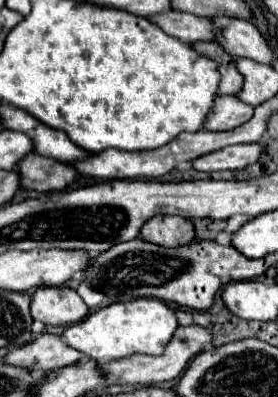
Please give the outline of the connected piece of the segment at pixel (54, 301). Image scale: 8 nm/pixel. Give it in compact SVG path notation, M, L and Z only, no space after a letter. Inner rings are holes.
M39 287L31 301L31 315L45 325L71 325L87 315L87 305L69 287Z

